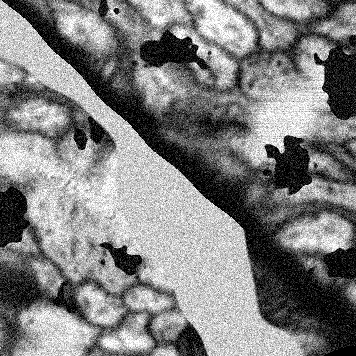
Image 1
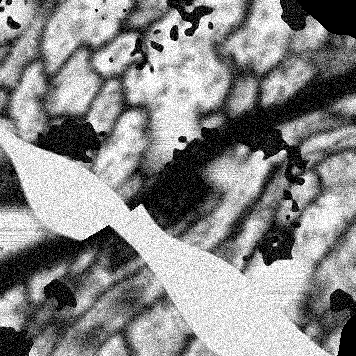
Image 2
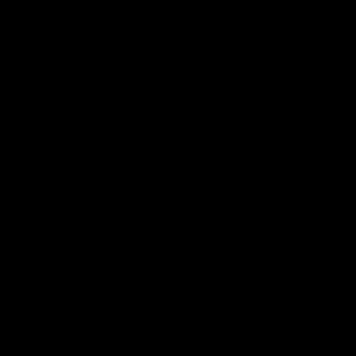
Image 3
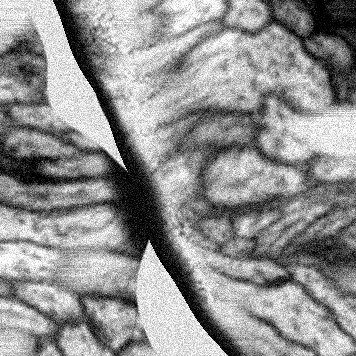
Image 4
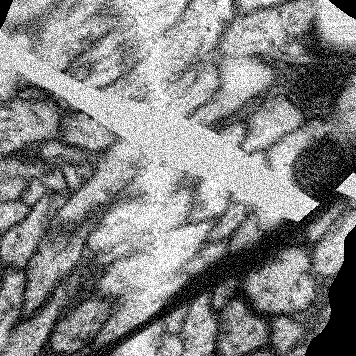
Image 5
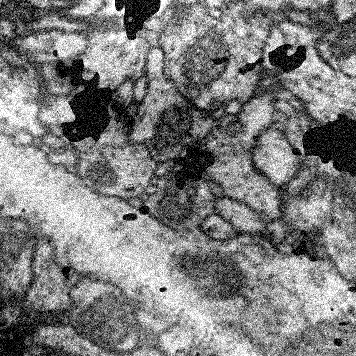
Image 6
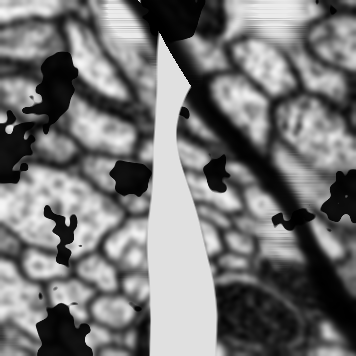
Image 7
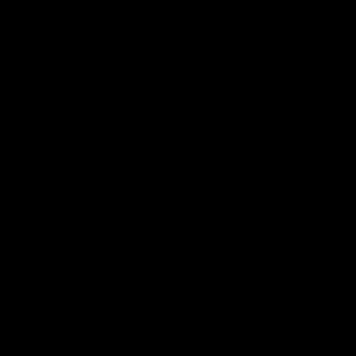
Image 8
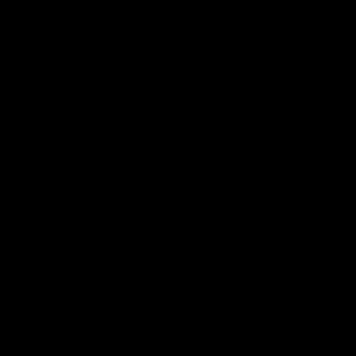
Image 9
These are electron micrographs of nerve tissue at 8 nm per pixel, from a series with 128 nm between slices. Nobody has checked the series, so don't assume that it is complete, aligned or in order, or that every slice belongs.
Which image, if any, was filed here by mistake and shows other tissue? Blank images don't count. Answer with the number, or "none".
6

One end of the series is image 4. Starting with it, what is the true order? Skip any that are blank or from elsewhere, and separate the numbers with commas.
4, 2, 1, 7, 5

